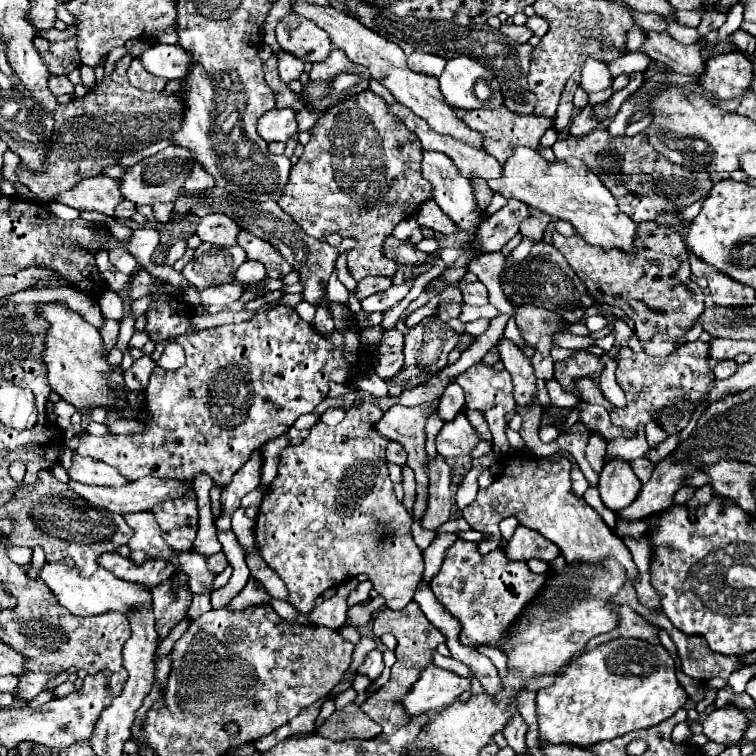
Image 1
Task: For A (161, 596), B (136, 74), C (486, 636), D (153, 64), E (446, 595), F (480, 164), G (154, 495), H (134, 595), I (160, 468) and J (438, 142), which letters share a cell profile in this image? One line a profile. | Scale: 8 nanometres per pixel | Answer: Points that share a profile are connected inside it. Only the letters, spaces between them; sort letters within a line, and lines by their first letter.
A
B
C E
D
F J
G
H
I

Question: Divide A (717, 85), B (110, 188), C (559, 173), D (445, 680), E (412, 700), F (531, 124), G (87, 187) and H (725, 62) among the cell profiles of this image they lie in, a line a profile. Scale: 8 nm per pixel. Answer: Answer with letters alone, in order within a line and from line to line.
A H
B G
C
D E
F

